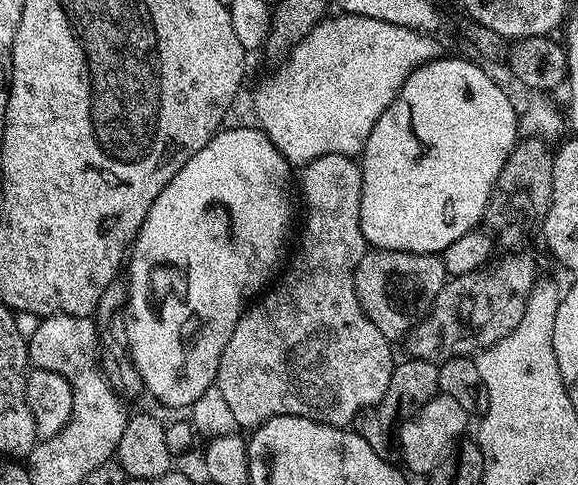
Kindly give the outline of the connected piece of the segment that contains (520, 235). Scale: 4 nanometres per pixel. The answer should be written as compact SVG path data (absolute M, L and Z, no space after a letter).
M524 137L507 156L486 204L484 227L503 250L517 250L529 234L542 225L552 196L552 158L550 145L539 137Z

